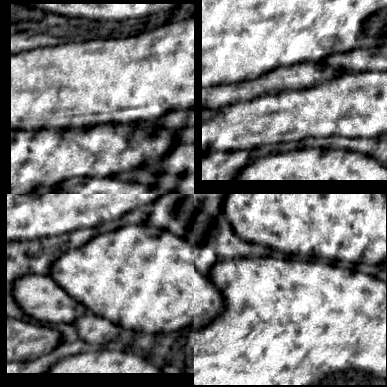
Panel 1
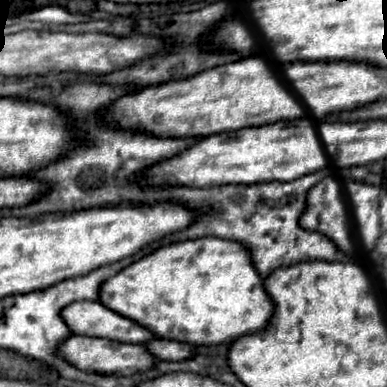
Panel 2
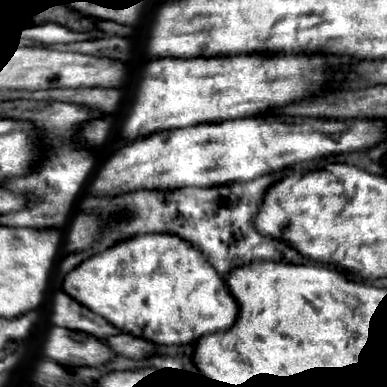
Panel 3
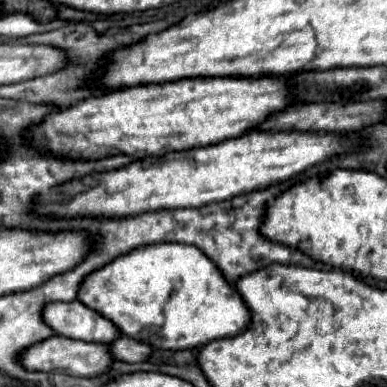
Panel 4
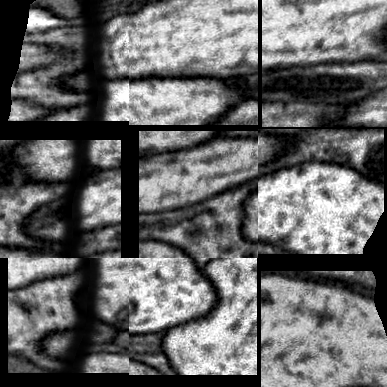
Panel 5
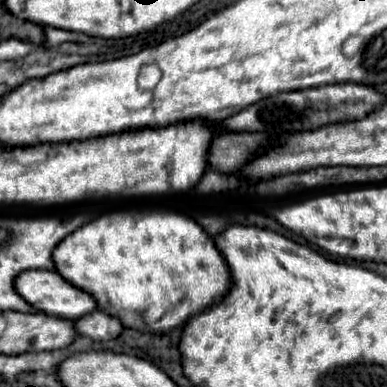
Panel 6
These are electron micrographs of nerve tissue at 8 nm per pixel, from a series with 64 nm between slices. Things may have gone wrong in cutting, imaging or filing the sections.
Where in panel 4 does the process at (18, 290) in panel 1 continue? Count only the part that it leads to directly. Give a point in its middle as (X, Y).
(66, 319)

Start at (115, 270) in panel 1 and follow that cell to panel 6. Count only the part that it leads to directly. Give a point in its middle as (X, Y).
(150, 266)

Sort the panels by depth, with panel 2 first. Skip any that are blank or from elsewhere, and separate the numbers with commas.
2, 3, 4, 5, 6, 1

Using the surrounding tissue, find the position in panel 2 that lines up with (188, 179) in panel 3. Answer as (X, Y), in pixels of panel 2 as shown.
(232, 183)

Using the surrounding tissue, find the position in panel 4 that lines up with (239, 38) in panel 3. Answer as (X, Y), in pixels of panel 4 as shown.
(262, 49)

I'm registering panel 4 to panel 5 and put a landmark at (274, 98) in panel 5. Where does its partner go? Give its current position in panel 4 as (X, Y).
(289, 103)

